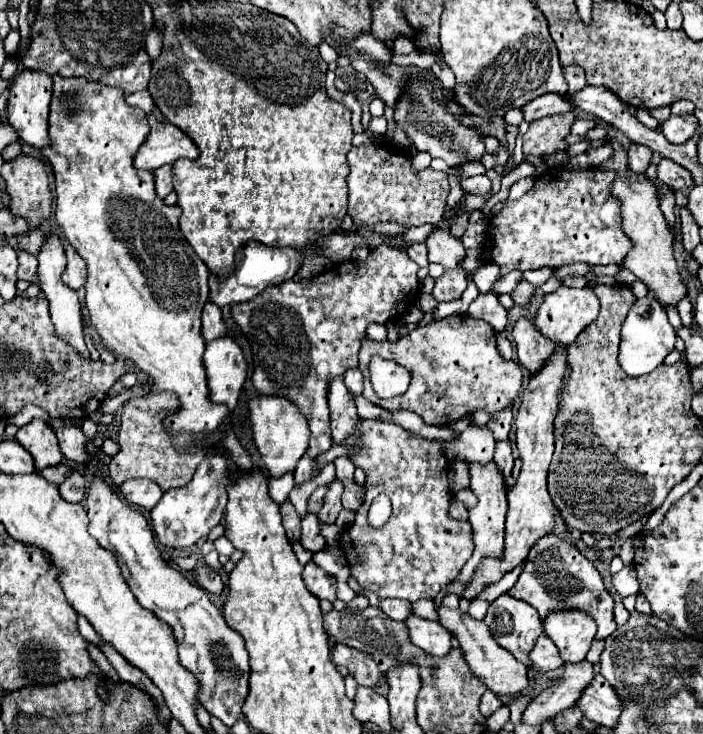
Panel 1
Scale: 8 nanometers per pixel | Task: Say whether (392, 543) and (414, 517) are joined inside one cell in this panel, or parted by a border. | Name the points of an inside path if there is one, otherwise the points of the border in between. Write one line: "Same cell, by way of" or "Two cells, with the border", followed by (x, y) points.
Same cell, by way of (395, 529)

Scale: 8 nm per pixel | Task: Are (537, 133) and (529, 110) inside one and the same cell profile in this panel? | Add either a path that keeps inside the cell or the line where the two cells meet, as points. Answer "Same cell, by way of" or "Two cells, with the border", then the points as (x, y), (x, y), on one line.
Two cells, with the border (529, 123), (540, 121), (542, 118), (547, 118), (548, 116), (563, 114), (564, 112), (569, 112), (571, 109), (573, 109)

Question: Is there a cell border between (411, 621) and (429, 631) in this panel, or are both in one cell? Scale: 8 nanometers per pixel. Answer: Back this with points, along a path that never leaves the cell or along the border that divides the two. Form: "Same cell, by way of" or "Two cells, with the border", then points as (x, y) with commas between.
Same cell, by way of (420, 623)

